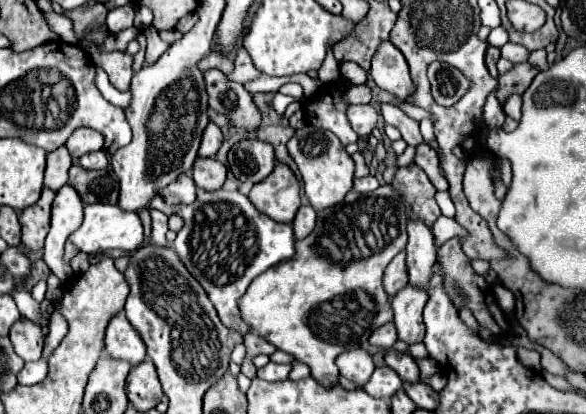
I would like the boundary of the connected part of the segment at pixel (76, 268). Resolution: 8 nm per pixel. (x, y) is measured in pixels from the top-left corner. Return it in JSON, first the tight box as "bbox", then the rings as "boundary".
{"bbox":[70,252,89,274],"boundary":[[[79,252],[71,261],[70,265],[75,274],[81,274],[88,270],[89,263],[89,255],[84,252]]]}

